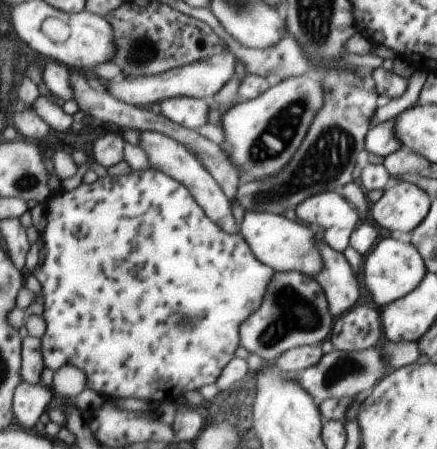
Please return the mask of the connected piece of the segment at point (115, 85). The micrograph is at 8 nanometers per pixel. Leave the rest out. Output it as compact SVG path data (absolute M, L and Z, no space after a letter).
M228 49L210 58L187 64L183 67L164 71L162 74L147 77L119 76L105 83L109 93L115 95L119 101L143 107L162 104L164 99L189 96L199 99L211 99L223 89L223 85L235 75L235 55Z

